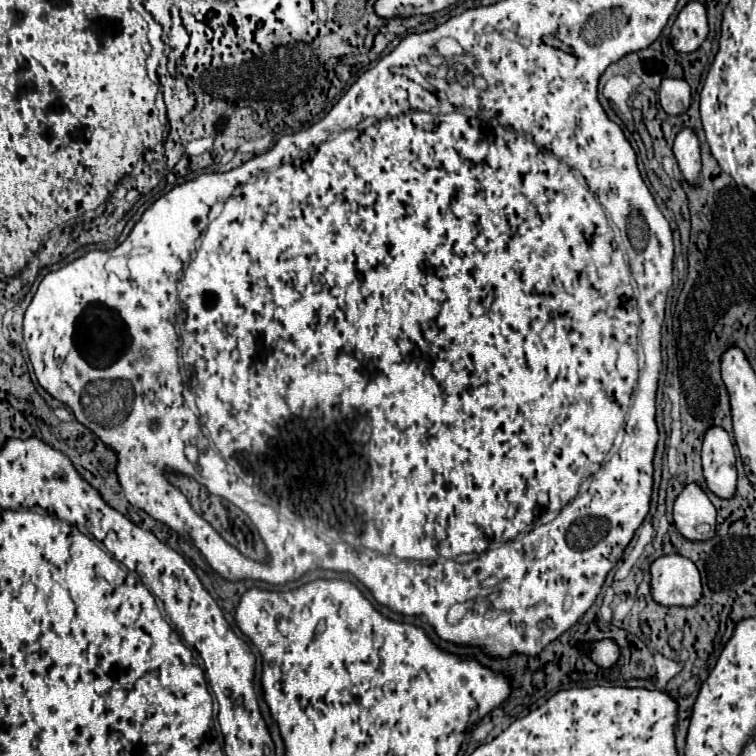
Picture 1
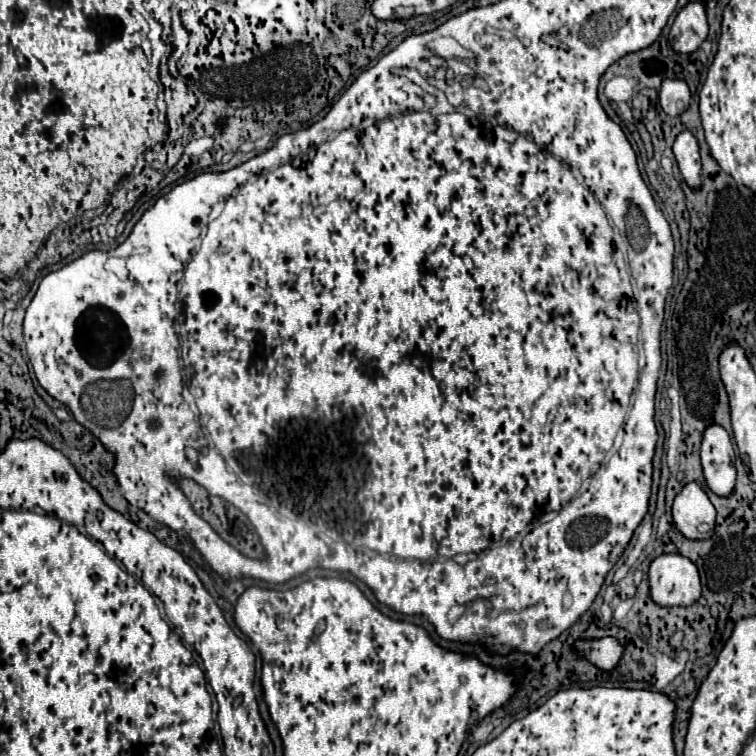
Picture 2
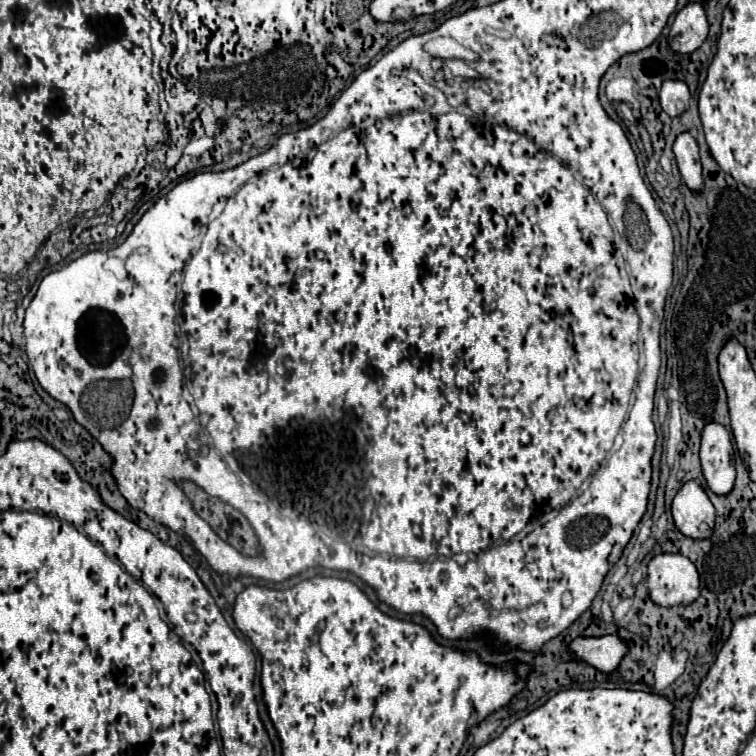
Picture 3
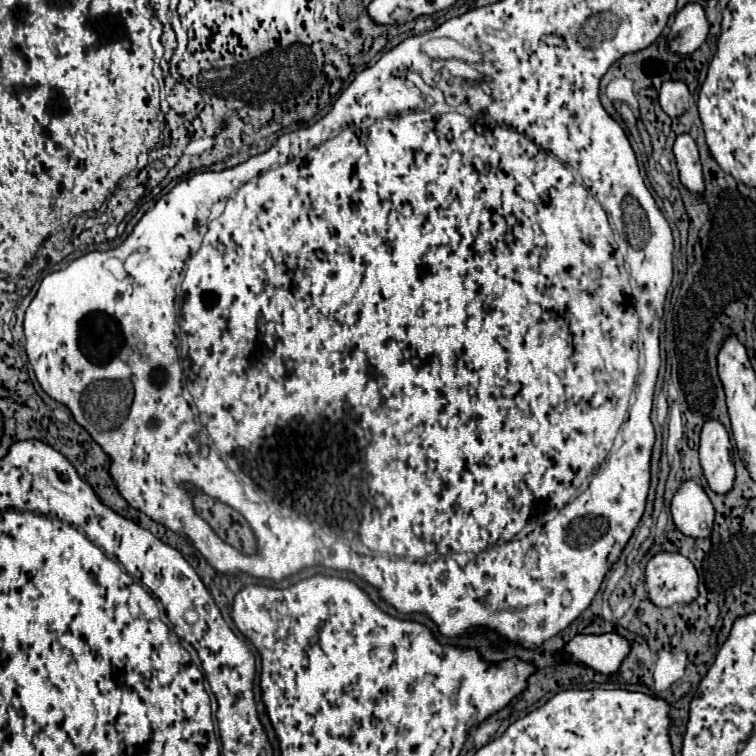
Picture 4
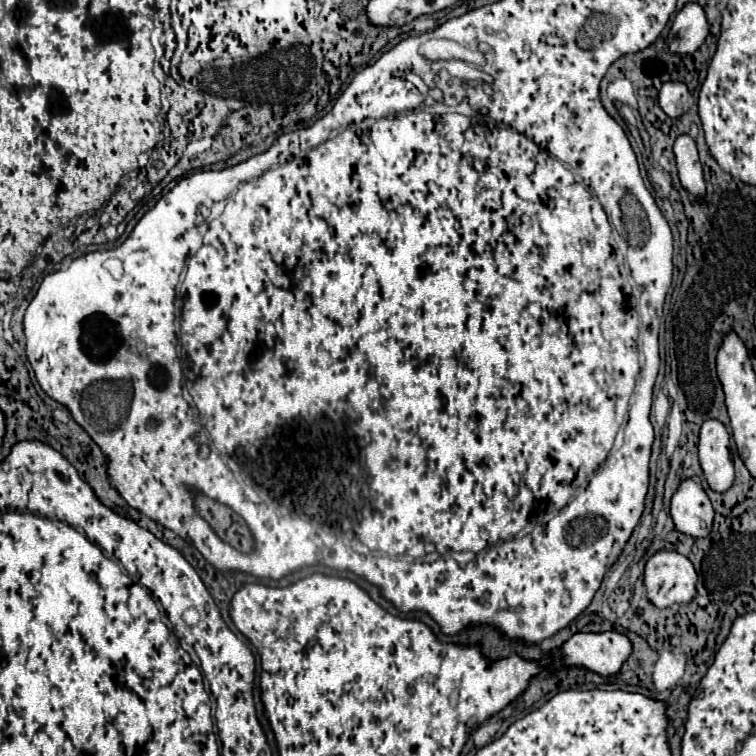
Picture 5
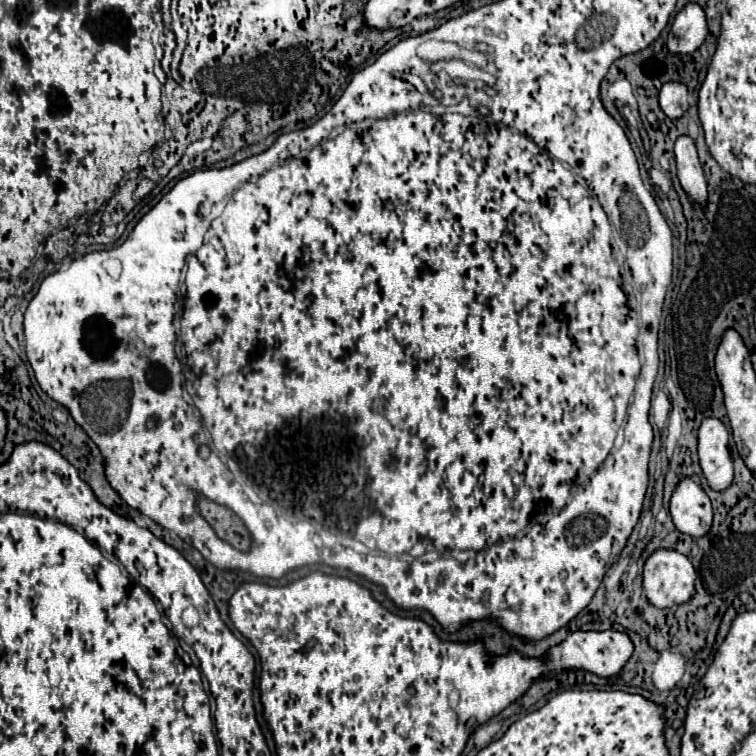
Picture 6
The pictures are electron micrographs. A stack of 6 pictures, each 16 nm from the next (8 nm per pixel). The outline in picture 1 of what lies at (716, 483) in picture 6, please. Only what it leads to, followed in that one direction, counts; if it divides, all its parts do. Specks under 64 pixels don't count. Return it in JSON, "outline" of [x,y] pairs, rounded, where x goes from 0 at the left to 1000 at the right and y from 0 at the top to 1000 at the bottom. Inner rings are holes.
{"outline":[[[944,563],[934,571],[929,616],[937,648],[960,661],[974,653],[974,601],[960,569]]]}

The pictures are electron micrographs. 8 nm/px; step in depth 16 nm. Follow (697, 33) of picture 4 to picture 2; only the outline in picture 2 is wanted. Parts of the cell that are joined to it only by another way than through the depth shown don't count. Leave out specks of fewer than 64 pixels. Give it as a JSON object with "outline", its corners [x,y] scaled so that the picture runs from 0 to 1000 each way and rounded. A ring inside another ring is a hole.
{"outline":[[[910,3],[894,21],[886,40],[886,61],[894,69],[918,69],[937,48],[934,13],[926,3]]]}

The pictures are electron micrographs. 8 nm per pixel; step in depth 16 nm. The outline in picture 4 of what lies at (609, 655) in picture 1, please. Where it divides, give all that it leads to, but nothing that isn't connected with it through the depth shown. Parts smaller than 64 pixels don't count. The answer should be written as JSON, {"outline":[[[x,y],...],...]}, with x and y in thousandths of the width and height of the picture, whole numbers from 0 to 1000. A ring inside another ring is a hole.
{"outline":[[[765,839],[749,852],[749,865],[754,876],[775,878],[794,892],[810,892],[820,884],[823,873],[831,868],[833,852],[817,839],[772,841]]]}

